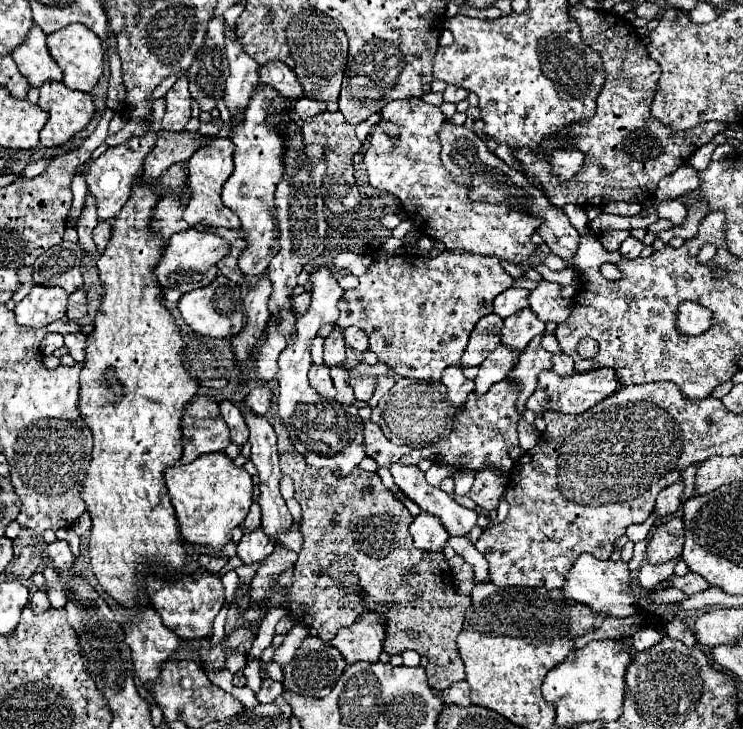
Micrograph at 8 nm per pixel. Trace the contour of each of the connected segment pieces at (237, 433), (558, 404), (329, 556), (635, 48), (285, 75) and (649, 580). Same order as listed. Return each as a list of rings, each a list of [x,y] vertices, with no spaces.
[[[221,402],[221,416],[225,418],[229,432],[231,432],[231,442],[237,446],[243,446],[249,440],[249,428],[245,424],[245,418],[241,410],[233,402]]]
[[[597,368],[597,370],[587,370],[587,372],[573,372],[571,376],[559,376],[555,370],[543,370],[539,374],[539,382],[531,398],[527,400],[527,408],[543,414],[545,410],[561,410],[565,414],[581,414],[589,408],[593,408],[597,402],[619,390],[619,382],[615,378],[613,368]]]
[[[275,418],[271,424],[273,424],[275,434],[277,434],[277,450],[279,450],[279,460],[281,460],[281,472],[287,474],[287,476],[291,476],[291,480],[293,480],[293,484],[295,484],[295,500],[301,504],[301,510],[303,510],[303,518],[301,518],[301,522],[299,522],[299,530],[301,530],[301,534],[303,534],[303,548],[301,548],[299,558],[297,558],[297,562],[295,562],[295,576],[293,576],[291,588],[281,588],[281,586],[277,584],[277,586],[271,590],[271,596],[269,596],[267,600],[263,600],[263,602],[257,604],[259,610],[261,610],[263,614],[267,614],[271,608],[281,606],[283,610],[287,610],[287,612],[291,614],[291,618],[293,618],[295,624],[303,624],[303,626],[307,626],[307,628],[315,628],[315,630],[319,632],[319,638],[323,638],[325,642],[331,642],[331,640],[335,638],[337,630],[341,630],[343,626],[353,624],[355,618],[357,618],[363,610],[381,610],[381,612],[387,616],[387,622],[385,622],[385,624],[387,624],[387,636],[385,636],[385,644],[383,644],[387,654],[401,654],[403,650],[411,648],[411,650],[419,652],[421,656],[427,656],[429,663],[425,669],[426,675],[429,684],[431,684],[431,688],[435,688],[435,690],[445,690],[445,688],[449,688],[453,682],[463,680],[463,678],[465,678],[465,668],[463,668],[463,660],[461,660],[461,656],[459,656],[455,638],[457,638],[457,634],[461,632],[463,614],[465,614],[465,610],[469,608],[471,598],[455,592],[453,574],[451,574],[451,568],[449,568],[445,556],[443,556],[441,552],[421,552],[421,550],[417,550],[417,548],[413,546],[411,534],[409,534],[409,530],[407,530],[409,524],[413,522],[413,516],[411,516],[409,510],[403,506],[403,502],[399,502],[399,500],[383,486],[383,482],[381,482],[381,478],[379,478],[377,472],[365,472],[365,470],[361,470],[361,468],[355,468],[349,476],[345,476],[345,478],[335,478],[335,476],[331,474],[331,470],[327,470],[327,468],[321,468],[321,470],[309,468],[309,466],[301,460],[301,454],[299,454],[299,452],[295,450],[295,446],[291,444],[289,432],[287,432],[287,428],[283,426],[283,422]]]
[[[583,4],[571,6],[569,12],[579,22],[585,44],[589,44],[603,60],[605,86],[597,96],[595,116],[587,122],[573,122],[573,126],[565,126],[565,132],[545,142],[545,150],[555,150],[557,146],[565,146],[569,142],[585,154],[585,162],[571,182],[561,182],[561,178],[551,174],[553,170],[549,164],[545,164],[541,154],[513,150],[513,156],[521,164],[523,174],[541,184],[553,206],[561,208],[565,204],[579,204],[583,208],[603,208],[605,204],[617,200],[641,204],[655,194],[657,182],[663,176],[669,176],[679,166],[687,164],[697,148],[725,130],[725,124],[703,122],[689,130],[669,130],[665,124],[657,122],[657,118],[651,114],[651,102],[657,90],[661,68],[649,58],[637,28],[625,16],[607,10],[591,10]]]
[[[269,62],[267,66],[259,68],[259,76],[263,84],[273,86],[281,96],[289,100],[297,100],[305,96],[305,90],[301,90],[301,82],[297,82],[297,74],[289,70],[283,62]]]
[[[671,560],[671,562],[665,562],[665,564],[657,564],[657,566],[643,564],[639,568],[639,574],[637,574],[639,586],[645,588],[645,590],[651,590],[657,582],[661,582],[661,580],[665,580],[665,578],[669,578],[673,574],[675,564],[677,564],[677,560]]]

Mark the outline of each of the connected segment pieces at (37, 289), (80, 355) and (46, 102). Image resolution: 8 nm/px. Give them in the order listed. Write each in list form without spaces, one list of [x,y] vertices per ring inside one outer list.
[[[35,284],[31,292],[15,306],[15,320],[23,326],[41,328],[65,316],[67,294],[59,286]]]
[[[75,332],[75,334],[65,334],[65,346],[69,350],[69,354],[73,356],[75,362],[83,362],[85,360],[85,346],[87,346],[87,336],[83,332]]]
[[[45,82],[39,88],[39,106],[49,112],[49,120],[41,130],[43,146],[63,146],[95,114],[91,94],[69,90],[63,82]]]

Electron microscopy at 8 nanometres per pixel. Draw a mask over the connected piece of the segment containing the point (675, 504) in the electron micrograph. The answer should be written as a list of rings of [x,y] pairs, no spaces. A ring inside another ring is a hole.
[[[677,480],[673,486],[665,488],[659,496],[657,496],[657,502],[655,502],[655,512],[657,516],[667,516],[667,514],[673,514],[679,510],[679,504],[681,504],[681,496],[683,496],[683,480]]]

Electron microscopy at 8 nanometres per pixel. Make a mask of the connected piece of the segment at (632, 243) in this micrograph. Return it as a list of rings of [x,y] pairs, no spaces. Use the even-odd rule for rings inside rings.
[[[629,236],[629,238],[621,244],[621,248],[619,248],[619,252],[621,252],[625,258],[629,258],[629,260],[637,258],[637,256],[641,254],[641,250],[643,250],[643,242],[637,240],[637,238],[633,238],[633,236]]]

